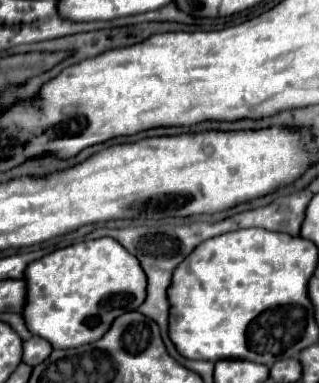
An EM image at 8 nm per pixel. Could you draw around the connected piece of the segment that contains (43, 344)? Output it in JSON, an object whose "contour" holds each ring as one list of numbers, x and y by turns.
{"contour":[[30,337,22,343,22,363,36,367,36,363,42,363,52,353,52,345,44,339]]}

